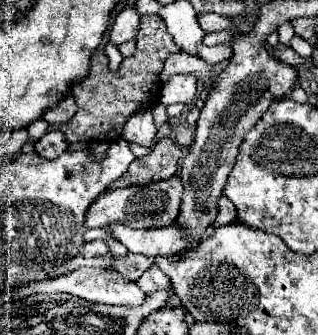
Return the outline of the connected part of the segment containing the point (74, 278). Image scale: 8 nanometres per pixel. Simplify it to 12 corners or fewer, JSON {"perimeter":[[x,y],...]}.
{"perimeter":[[80,267],[18,287],[66,291],[92,303],[138,307],[146,293],[114,269]]}

